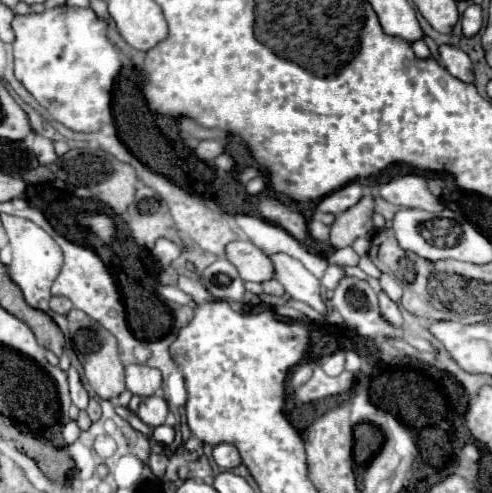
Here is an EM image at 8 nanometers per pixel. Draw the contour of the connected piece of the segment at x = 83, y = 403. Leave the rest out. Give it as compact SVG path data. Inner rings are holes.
M74 368L68 370L68 382L70 382L70 396L72 396L72 404L78 406L78 410L86 410L88 408L88 392L82 388L78 372Z

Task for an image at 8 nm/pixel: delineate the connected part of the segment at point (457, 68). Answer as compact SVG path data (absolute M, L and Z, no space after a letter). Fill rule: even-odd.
M442 44L442 46L438 46L438 54L440 54L442 66L444 66L454 78L458 78L458 80L462 80L462 82L472 82L472 80L474 80L472 62L470 62L470 58L468 58L462 50L458 50L458 48L454 48L454 46L448 46L448 44Z

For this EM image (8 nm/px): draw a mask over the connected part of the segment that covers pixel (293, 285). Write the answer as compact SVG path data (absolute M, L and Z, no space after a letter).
M270 254L274 266L274 278L284 286L286 294L294 300L306 302L318 312L326 312L326 306L320 298L320 280L304 268L304 264L288 254Z

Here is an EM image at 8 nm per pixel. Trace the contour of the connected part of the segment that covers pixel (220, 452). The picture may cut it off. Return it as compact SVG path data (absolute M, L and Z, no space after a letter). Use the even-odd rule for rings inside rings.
M218 444L218 446L214 446L214 460L216 460L218 466L222 466L226 470L238 468L242 464L238 448L232 446L232 444Z

